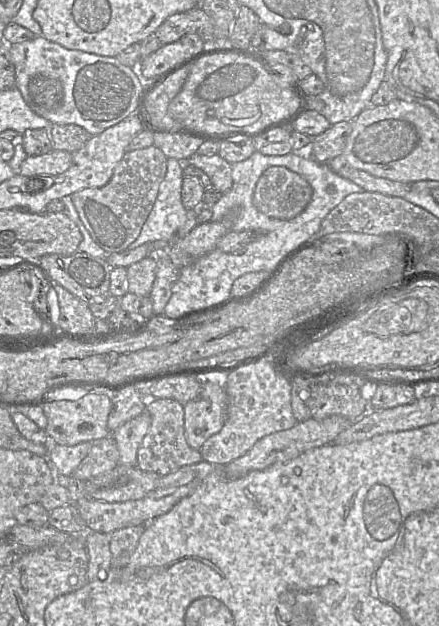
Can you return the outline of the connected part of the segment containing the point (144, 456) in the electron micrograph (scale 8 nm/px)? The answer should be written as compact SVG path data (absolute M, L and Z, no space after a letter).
M156 399L146 410L151 416L151 425L137 452L137 466L146 472L165 476L179 468L202 461L200 450L190 447L184 429L184 406L173 399Z

